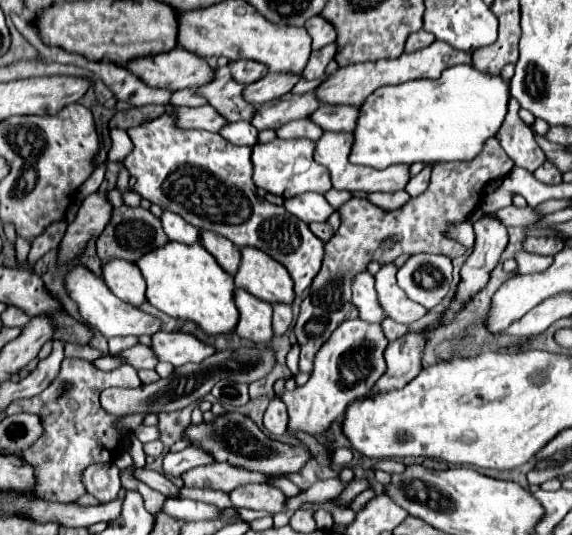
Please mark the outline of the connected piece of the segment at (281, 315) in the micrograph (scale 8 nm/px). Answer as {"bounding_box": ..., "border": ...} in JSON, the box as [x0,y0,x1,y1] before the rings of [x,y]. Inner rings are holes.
{"bounding_box":[273,303,293,335],"border":[[[273,303],[273,331],[277,335],[283,335],[289,329],[291,319],[293,319],[293,313],[291,313],[289,305]]]}

